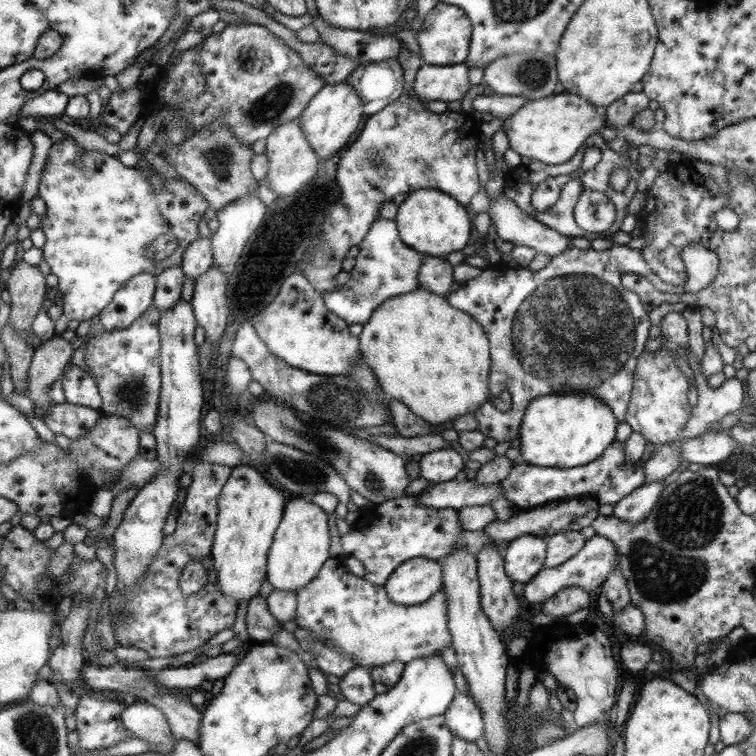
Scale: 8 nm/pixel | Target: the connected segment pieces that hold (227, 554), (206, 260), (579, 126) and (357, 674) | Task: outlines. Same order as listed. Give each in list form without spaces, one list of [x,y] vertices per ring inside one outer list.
[[[245,465],[236,466],[233,475],[229,476],[224,490],[218,501],[220,511],[217,515],[216,536],[212,544],[212,557],[215,575],[218,576],[218,587],[230,600],[244,602],[259,595],[260,586],[268,578],[268,558],[272,550],[273,539],[276,538],[277,528],[284,519],[286,499],[280,490],[270,486],[266,478]]]
[[[211,238],[200,239],[190,244],[182,260],[182,273],[184,277],[192,279],[194,284],[213,268],[215,262],[213,254],[213,240]]]
[[[557,91],[541,99],[528,100],[520,110],[503,122],[503,131],[509,140],[509,148],[520,156],[540,160],[544,164],[564,164],[568,162],[582,145],[584,140],[604,128],[604,116],[601,116],[589,100],[574,93]]]
[[[355,666],[340,678],[338,686],[346,701],[362,707],[376,698],[378,694],[373,684],[371,671],[372,669]]]

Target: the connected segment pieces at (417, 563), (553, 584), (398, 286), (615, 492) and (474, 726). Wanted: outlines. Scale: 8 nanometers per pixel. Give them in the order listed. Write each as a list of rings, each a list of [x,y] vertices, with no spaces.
[[[412,558],[396,568],[383,586],[400,607],[423,604],[444,587],[444,572],[436,560]]]
[[[604,534],[594,535],[590,539],[586,539],[582,550],[579,550],[570,560],[564,561],[555,567],[545,566],[540,574],[535,576],[529,583],[525,584],[524,597],[530,604],[544,602],[558,594],[565,588],[571,586],[579,586],[586,592],[594,592],[601,590],[603,584],[607,581],[610,573],[615,569],[616,550],[615,546],[608,540]]]
[[[382,216],[373,220],[373,227],[359,247],[360,254],[355,258],[356,266],[351,271],[350,280],[336,292],[321,294],[330,312],[349,325],[366,324],[386,301],[418,290],[418,271],[425,262],[425,254],[401,240],[396,221]]]
[[[615,440],[600,459],[574,468],[540,467],[520,461],[513,466],[513,470],[509,472],[508,476],[499,482],[499,486],[503,490],[503,497],[522,511],[530,511],[533,508],[553,503],[555,500],[566,500],[579,496],[591,496],[599,502],[599,506],[604,506],[604,504],[615,506],[625,496],[640,488],[646,478],[642,460],[634,463],[626,461],[624,447],[625,443]]]
[[[458,692],[450,703],[449,711],[443,714],[446,725],[457,739],[475,743],[484,737],[484,719],[477,704],[464,693]]]

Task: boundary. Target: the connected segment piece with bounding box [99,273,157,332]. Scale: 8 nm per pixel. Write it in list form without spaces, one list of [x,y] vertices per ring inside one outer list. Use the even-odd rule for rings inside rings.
[[[140,273],[114,296],[113,303],[100,314],[99,328],[106,332],[128,328],[145,315],[155,299],[157,278],[154,274]]]

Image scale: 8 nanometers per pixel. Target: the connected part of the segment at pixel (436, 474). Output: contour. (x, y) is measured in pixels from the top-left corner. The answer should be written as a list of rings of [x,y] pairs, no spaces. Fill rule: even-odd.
[[[452,448],[430,451],[418,459],[419,476],[430,483],[448,482],[460,471],[466,471],[462,456]]]

